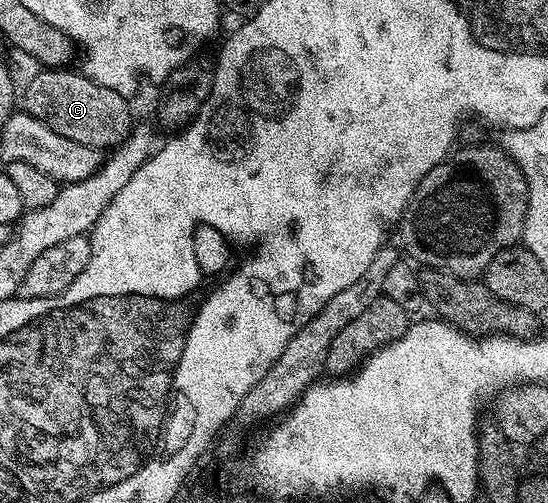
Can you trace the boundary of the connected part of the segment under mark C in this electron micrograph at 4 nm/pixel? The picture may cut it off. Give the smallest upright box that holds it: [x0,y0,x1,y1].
[21,68,133,148]

